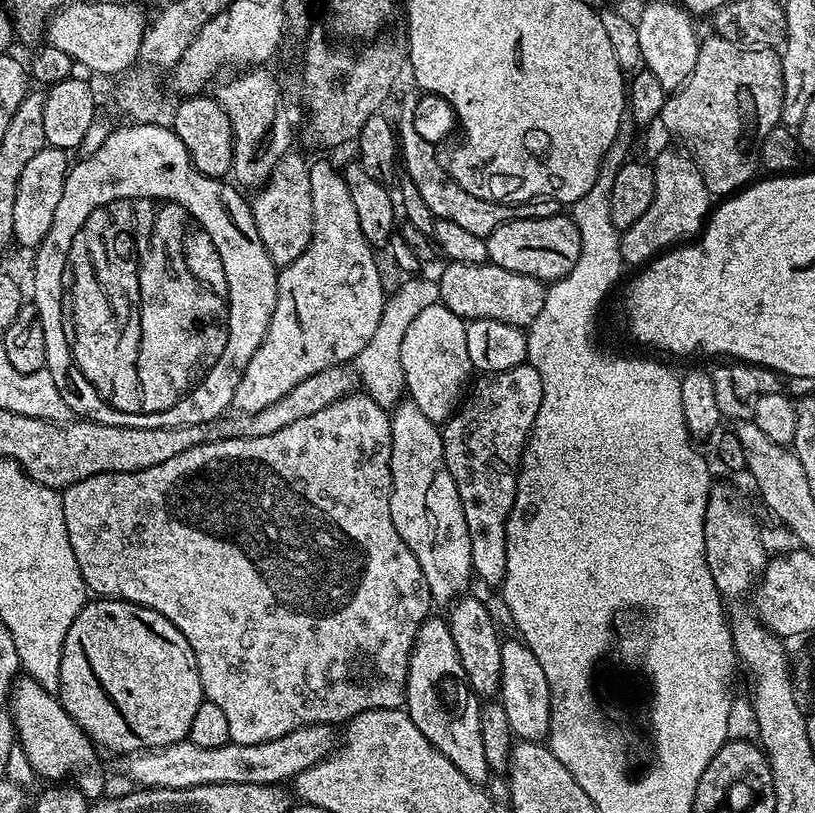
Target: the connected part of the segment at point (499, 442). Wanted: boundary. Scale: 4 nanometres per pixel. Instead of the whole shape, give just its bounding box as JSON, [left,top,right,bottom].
[442,363,542,585]

